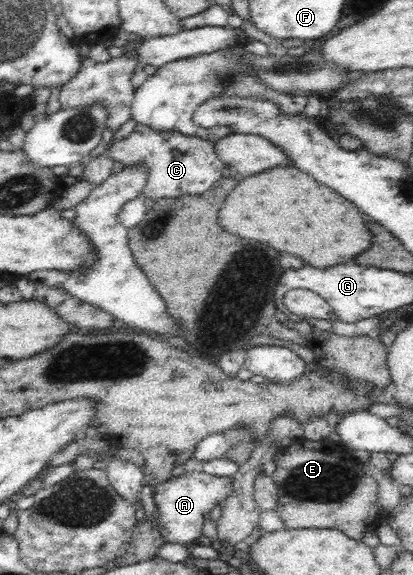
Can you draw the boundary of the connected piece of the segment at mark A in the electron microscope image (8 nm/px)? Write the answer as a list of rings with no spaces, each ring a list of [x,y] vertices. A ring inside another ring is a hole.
[[[196,469],[179,476],[171,476],[167,481],[155,485],[153,499],[159,513],[159,529],[165,543],[186,544],[203,541],[203,523],[215,505],[223,506],[232,493],[233,477],[219,477]]]

